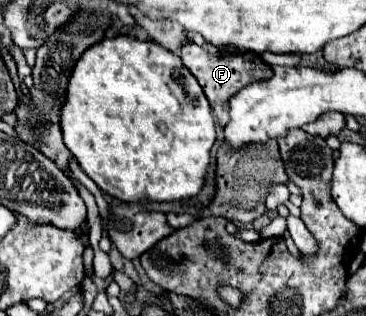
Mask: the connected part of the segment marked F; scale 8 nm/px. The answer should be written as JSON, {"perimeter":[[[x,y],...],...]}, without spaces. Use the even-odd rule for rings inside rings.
{"perimeter":[[[187,40],[181,48],[181,60],[183,64],[191,70],[191,74],[197,78],[197,82],[201,84],[211,108],[213,108],[213,114],[217,116],[219,124],[225,126],[229,122],[229,100],[245,86],[257,82],[257,80],[267,80],[273,76],[273,70],[263,62],[263,58],[259,54],[249,54],[249,52],[215,52],[215,54],[209,54],[205,48],[197,46],[195,42]]]}

